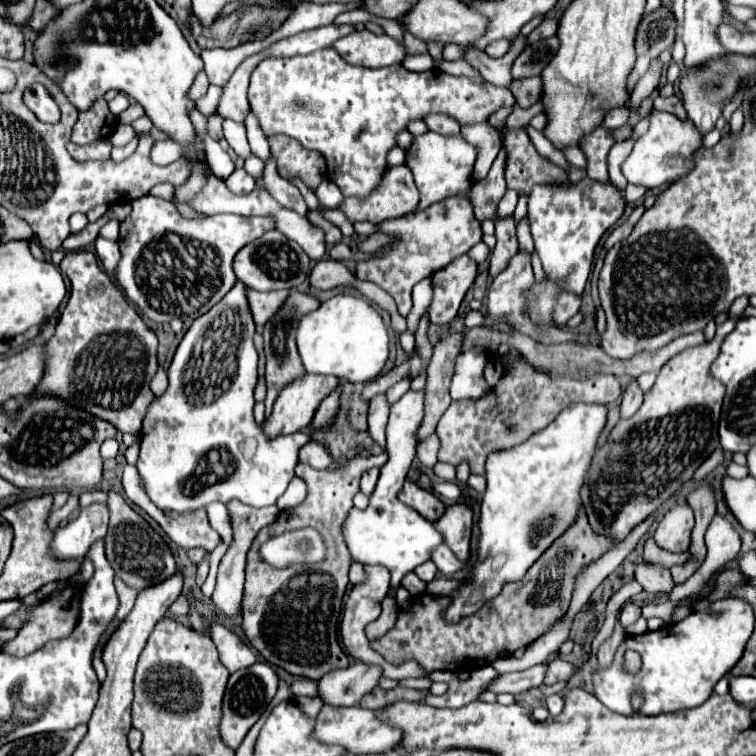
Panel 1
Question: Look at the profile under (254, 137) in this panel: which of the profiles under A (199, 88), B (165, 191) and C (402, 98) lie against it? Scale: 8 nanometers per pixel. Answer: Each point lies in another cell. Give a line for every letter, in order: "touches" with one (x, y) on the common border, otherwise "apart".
A: apart
B: apart
C: touches (258, 121)

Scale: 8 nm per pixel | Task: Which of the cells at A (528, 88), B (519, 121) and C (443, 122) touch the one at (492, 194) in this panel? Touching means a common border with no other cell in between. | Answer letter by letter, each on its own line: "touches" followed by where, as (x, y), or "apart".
A: apart
B: apart
C: apart

